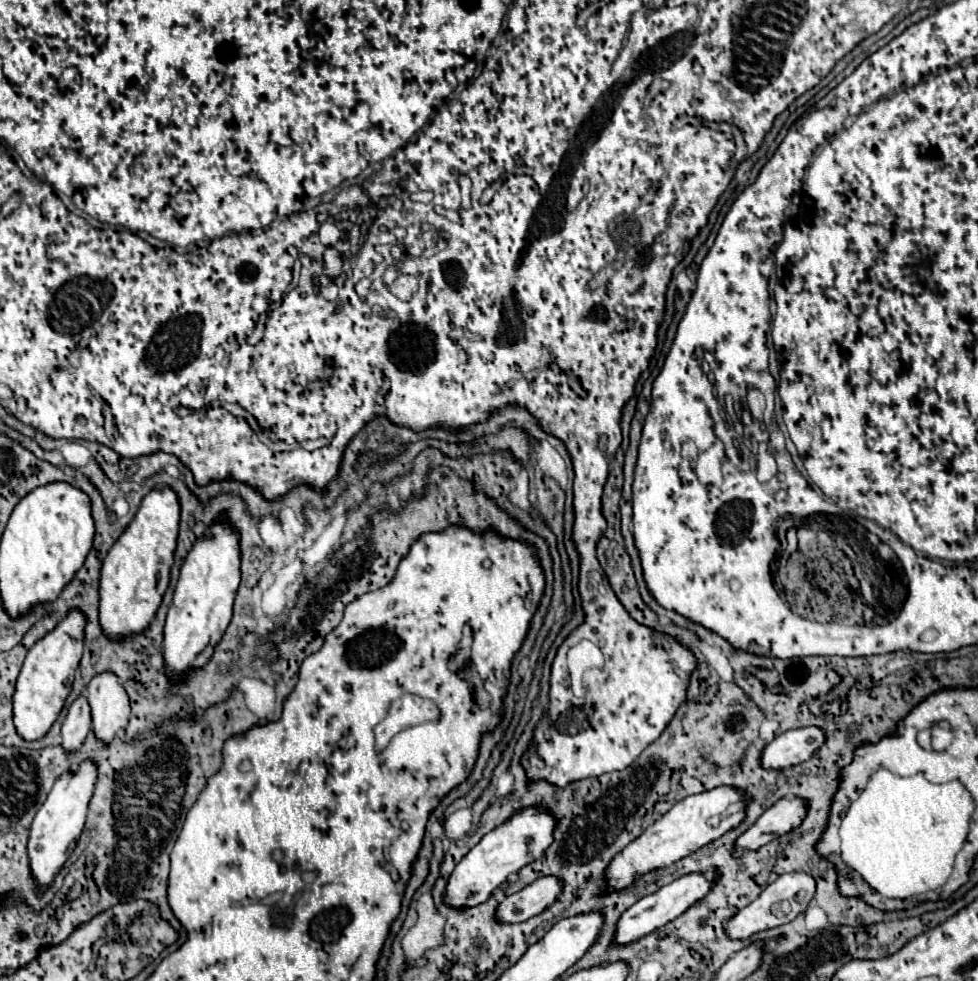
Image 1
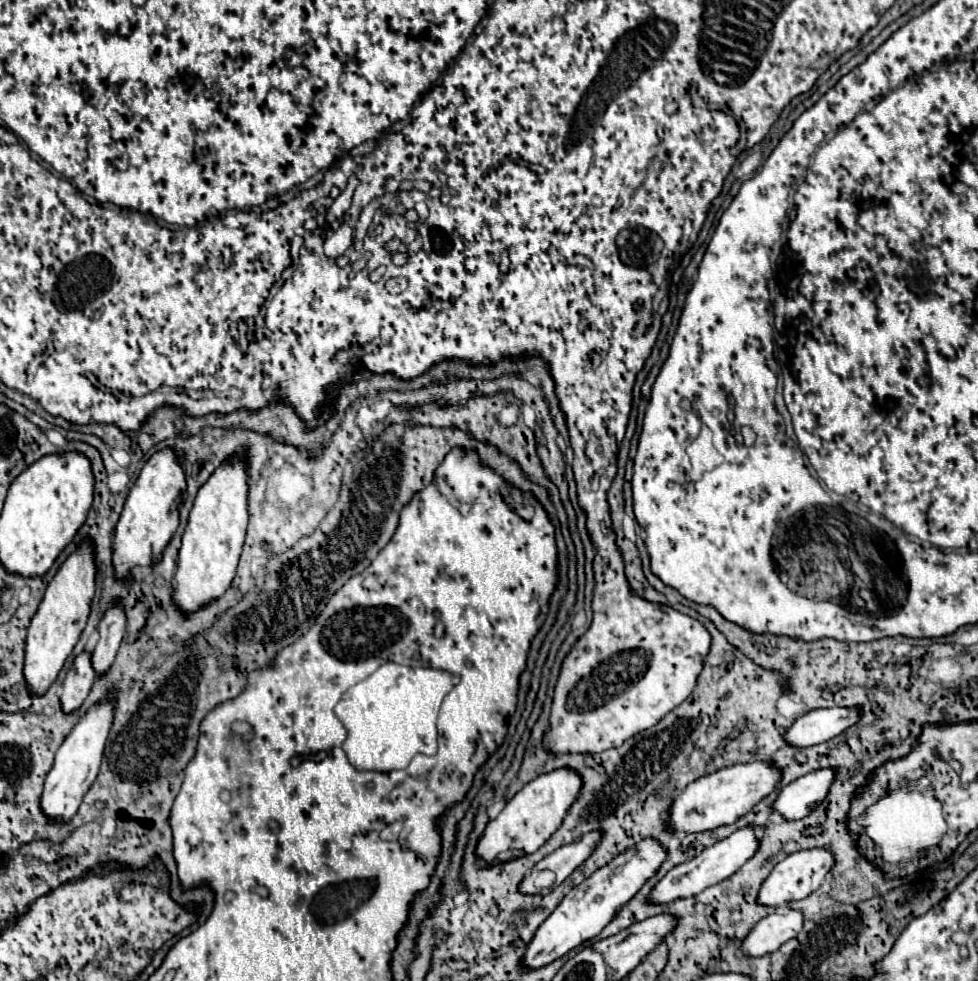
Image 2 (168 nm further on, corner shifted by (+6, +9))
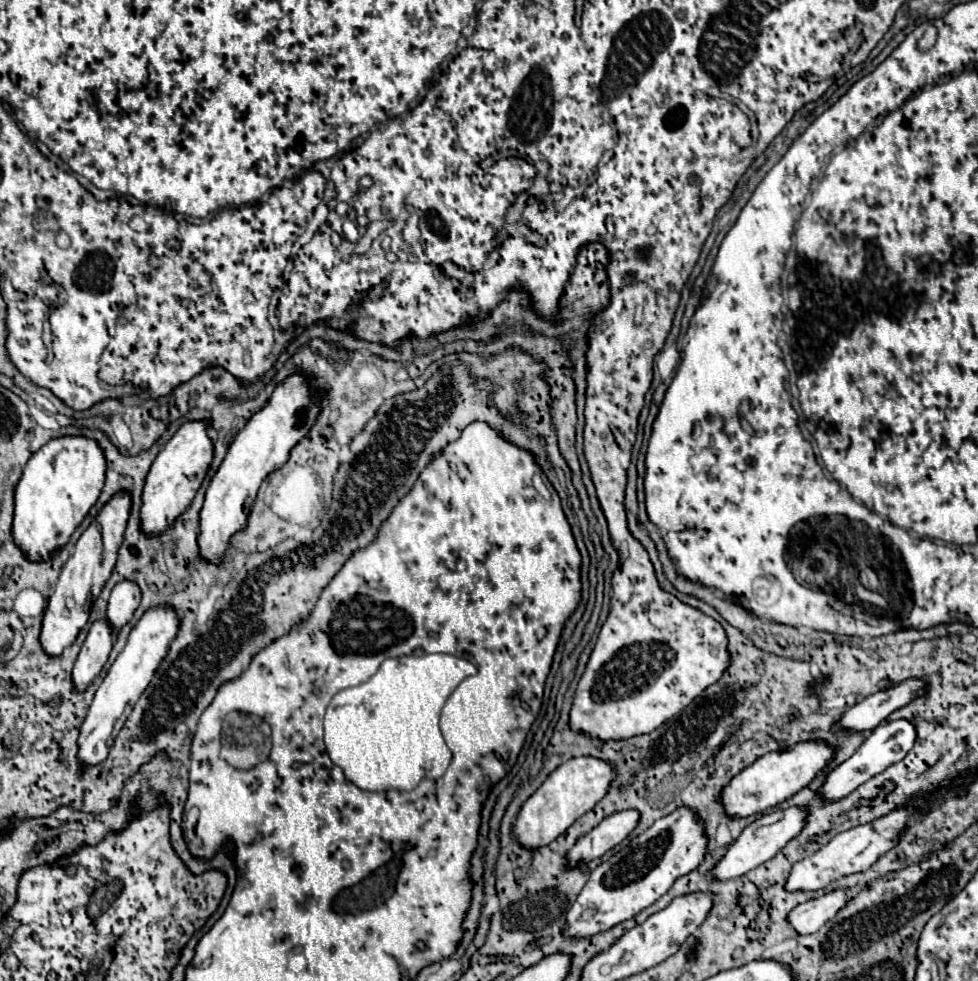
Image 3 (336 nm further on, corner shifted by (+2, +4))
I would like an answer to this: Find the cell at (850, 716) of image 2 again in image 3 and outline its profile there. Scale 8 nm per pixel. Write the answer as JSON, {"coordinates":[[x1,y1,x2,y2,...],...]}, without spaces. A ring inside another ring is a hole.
{"coordinates":[[903,681,893,689,869,695,855,703,851,709,847,709,839,721,831,725,833,731,851,731,851,733,861,733,861,731,871,731,875,729,881,721,885,721,895,709,901,705,907,705,917,693,923,693,925,685,921,681]]}

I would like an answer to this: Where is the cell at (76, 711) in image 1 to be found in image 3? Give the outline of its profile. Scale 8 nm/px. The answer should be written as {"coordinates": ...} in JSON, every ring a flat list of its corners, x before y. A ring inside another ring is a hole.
{"coordinates":[[107,621,91,625,89,635,81,647,81,653,73,665,73,687,75,691,87,691,93,679,101,673,113,645,113,631]]}

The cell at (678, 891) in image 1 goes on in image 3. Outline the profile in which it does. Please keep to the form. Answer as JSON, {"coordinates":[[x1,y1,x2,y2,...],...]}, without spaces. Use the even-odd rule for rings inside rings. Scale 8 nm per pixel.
{"coordinates":[[797,807,779,809,779,811,767,813,767,815,761,815,757,821,753,821,749,827,743,829,743,833,735,839,733,845,729,845,723,859,719,859,713,865,713,869,709,871,709,877,719,879,719,881,727,881,727,879,735,879,735,877,741,877,741,875,749,873,757,865,775,857,787,845,787,841,797,837,797,833,801,831,803,825,805,825,805,811,797,809]]}

